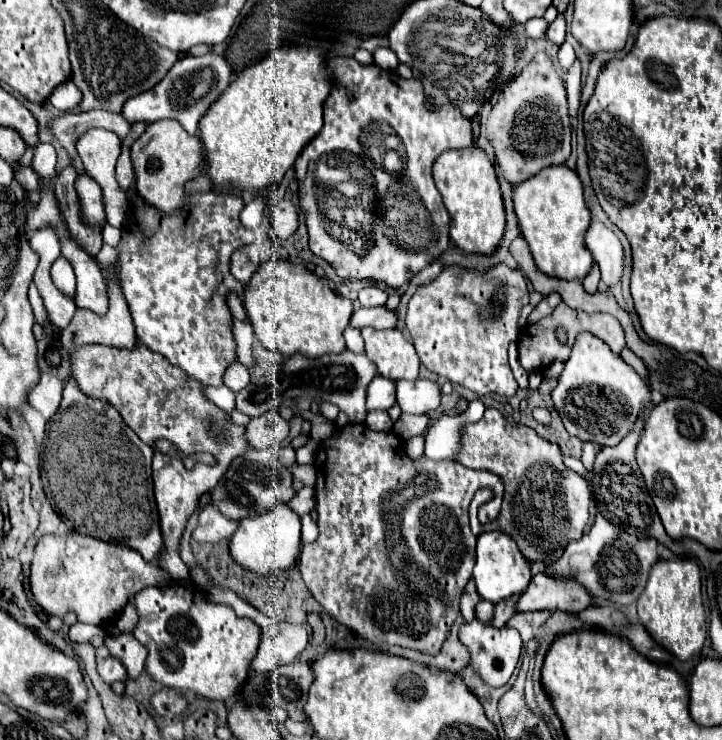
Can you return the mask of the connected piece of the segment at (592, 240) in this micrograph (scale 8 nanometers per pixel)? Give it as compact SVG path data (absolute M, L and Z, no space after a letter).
M592 216L584 240L600 266L602 280L606 284L618 284L622 278L624 256L622 256L622 244L616 238L616 234L610 228L606 228L596 216Z

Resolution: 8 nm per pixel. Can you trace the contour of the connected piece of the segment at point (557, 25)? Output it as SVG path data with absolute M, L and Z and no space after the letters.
M558 14L558 18L550 24L546 36L560 46L564 42L564 34L566 34L566 18L564 18L564 14Z

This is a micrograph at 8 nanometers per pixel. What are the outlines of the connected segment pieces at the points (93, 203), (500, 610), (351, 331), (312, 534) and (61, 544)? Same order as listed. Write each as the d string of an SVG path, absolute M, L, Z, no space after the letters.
M86 176L76 180L76 190L82 204L82 220L102 228L106 224L106 214L104 214L104 200L100 186L90 176Z
M506 600L506 602L500 602L500 604L494 604L494 618L492 618L492 626L494 628L502 628L508 620L510 620L510 614L514 614L514 604L516 600Z
M348 326L344 330L344 338L346 338L346 348L354 350L354 352L364 352L364 342L360 336L360 330L354 326Z
M304 514L302 518L302 542L314 542L318 538L318 526L316 522L310 518L310 514Z
M68 530L62 536L48 534L38 540L30 576L32 594L48 616L56 614L62 618L72 610L80 622L94 626L106 626L118 612L122 612L130 594L136 594L136 590L168 582L170 574L152 562L146 562L136 550L84 536L74 530Z

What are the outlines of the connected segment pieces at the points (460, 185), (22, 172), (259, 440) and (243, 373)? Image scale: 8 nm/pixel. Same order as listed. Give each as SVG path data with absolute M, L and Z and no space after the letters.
M478 146L470 150L446 150L434 162L434 182L450 214L450 240L464 254L490 256L504 236L504 204L496 170L486 152Z
M20 166L20 168L16 170L16 180L18 180L24 188L30 188L32 192L38 192L36 174L32 172L32 168L24 168L24 166Z
M270 410L262 416L256 416L246 426L246 438L251 444L251 449L279 450L286 436L288 422L280 416L278 410Z
M236 362L232 368L226 370L226 374L224 374L224 384L226 384L232 392L240 392L244 386L250 384L250 374L248 374L248 370L246 370L240 362Z

